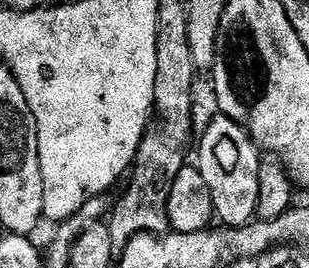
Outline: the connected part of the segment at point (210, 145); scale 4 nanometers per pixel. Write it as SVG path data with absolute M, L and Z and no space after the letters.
M216 116L216 119L204 130L200 138L200 159L198 165L202 172L206 185L210 187L210 196L214 200L216 218L225 227L235 228L245 226L246 223L256 218L256 204L258 202L258 172L262 161L261 151L258 149L252 137L249 136L245 127L238 125L234 120L223 116Z

